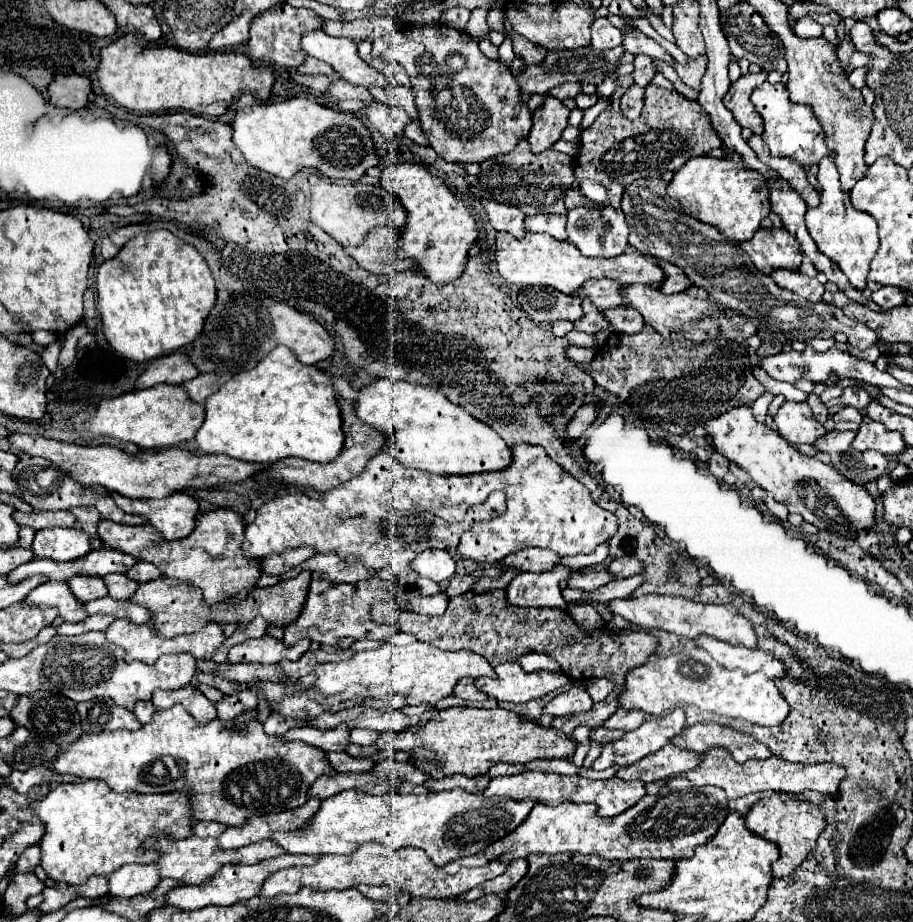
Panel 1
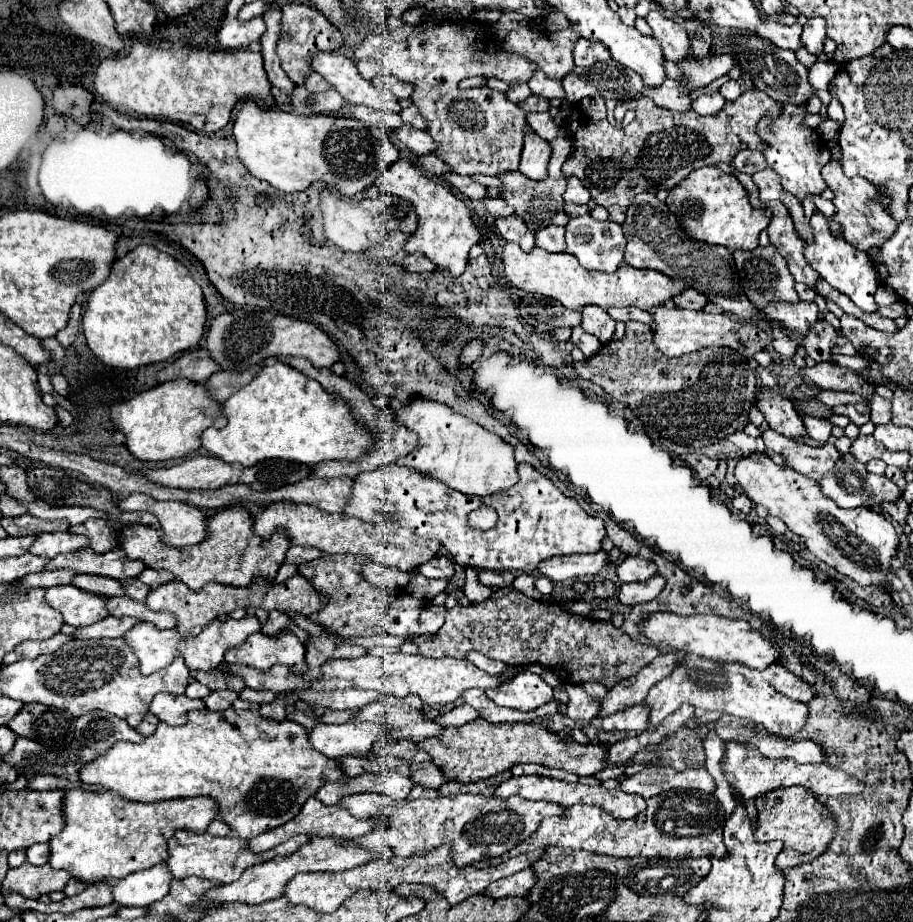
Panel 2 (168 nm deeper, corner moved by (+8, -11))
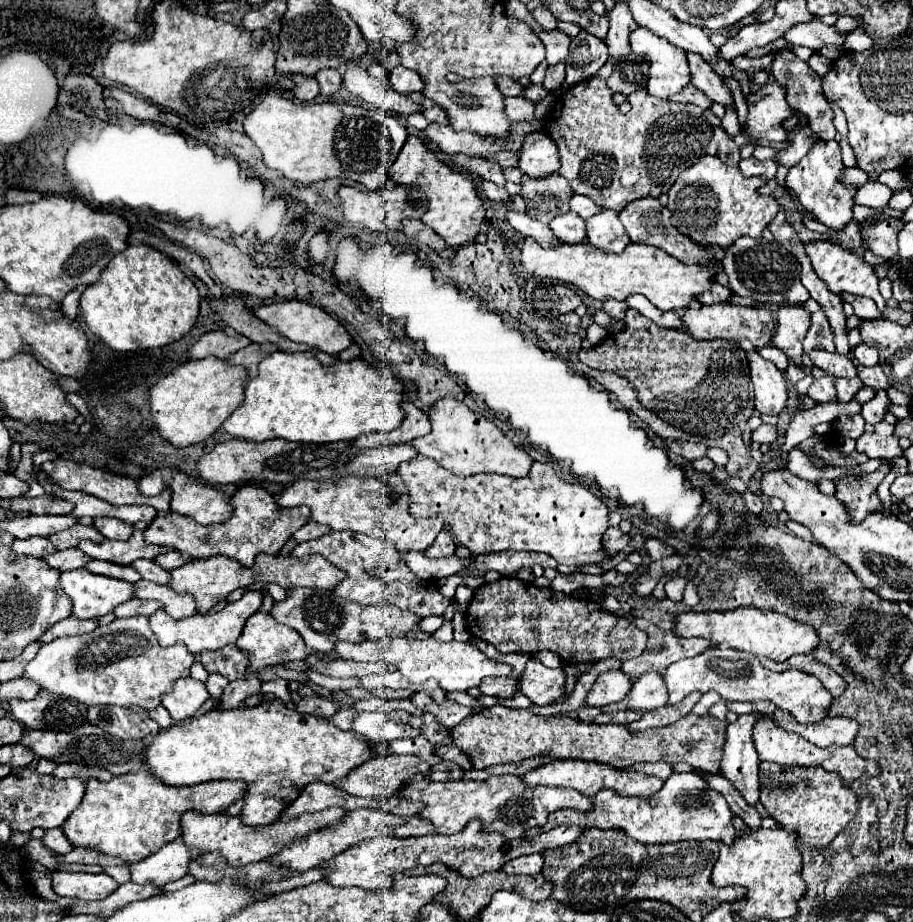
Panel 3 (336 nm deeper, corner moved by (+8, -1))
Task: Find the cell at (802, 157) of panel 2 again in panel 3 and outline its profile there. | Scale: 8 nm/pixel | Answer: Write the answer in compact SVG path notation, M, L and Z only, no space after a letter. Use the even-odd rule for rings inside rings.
M815 141L809 153L789 169L787 187L797 195L801 205L815 215L815 219L829 229L843 229L853 217L853 195L855 189L847 189L837 183L837 177L845 169L841 161L841 147L837 141Z

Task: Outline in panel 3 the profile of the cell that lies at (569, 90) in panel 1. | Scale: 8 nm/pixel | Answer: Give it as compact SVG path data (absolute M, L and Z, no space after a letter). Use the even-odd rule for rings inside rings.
M497 77L495 81L497 81L497 87L499 87L499 91L501 91L505 97L523 97L523 91L525 91L525 87L523 87L521 83L513 81L511 77Z

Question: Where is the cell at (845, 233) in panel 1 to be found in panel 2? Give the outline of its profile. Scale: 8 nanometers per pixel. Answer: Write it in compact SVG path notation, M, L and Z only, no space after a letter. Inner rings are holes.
M815 213L811 217L811 229L813 229L813 235L815 235L815 245L805 245L803 249L803 255L807 259L807 263L811 265L811 269L815 269L833 289L845 293L859 309L867 311L867 313L875 313L879 307L873 299L877 287L879 287L879 275L877 275L877 269L873 265L873 261L869 259L867 253L863 251L857 251L853 249L853 245L849 245L847 241L843 239L835 239L829 231L829 225L827 225L827 217L821 215L821 213Z

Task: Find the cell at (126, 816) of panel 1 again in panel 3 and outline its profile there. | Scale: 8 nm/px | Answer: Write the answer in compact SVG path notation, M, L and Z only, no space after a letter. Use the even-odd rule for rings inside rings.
M147 771L119 775L107 783L89 779L81 805L63 823L63 833L73 847L89 847L103 855L119 857L131 865L177 839L181 835L179 819L185 811L221 813L233 801L243 799L243 793L245 783L237 781L207 781L193 787L169 787L161 785Z

